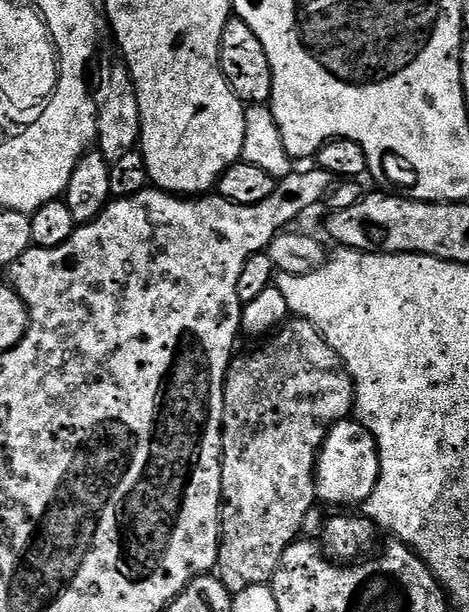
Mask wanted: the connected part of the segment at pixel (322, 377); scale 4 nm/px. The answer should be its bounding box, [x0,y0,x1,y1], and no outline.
[218,318,356,593]

